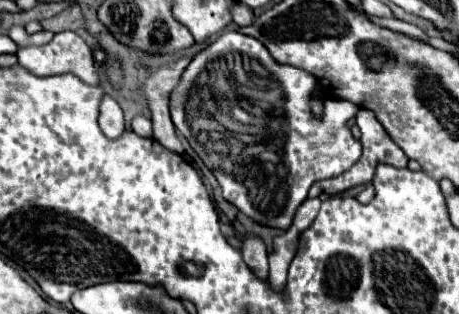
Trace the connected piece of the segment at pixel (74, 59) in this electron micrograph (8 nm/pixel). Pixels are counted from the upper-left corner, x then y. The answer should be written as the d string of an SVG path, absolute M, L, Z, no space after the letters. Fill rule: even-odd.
M59 32L53 36L53 40L45 46L31 46L31 48L21 48L17 52L17 60L23 68L27 68L35 76L55 76L55 74L65 74L71 72L81 80L88 80L87 84L99 84L99 74L95 66L90 47L77 36L75 32Z

